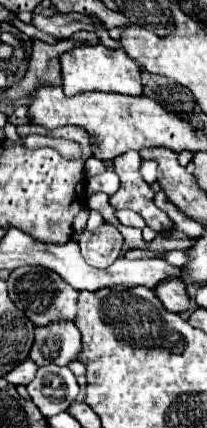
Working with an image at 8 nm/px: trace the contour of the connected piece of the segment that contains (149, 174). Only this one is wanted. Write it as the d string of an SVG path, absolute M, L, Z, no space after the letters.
M142 160L140 173L145 182L152 184L158 180L157 177L157 163L154 161Z

